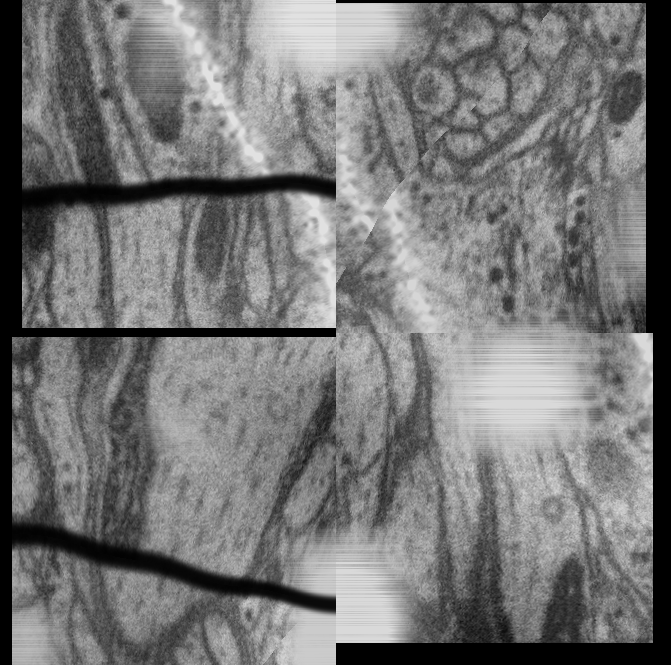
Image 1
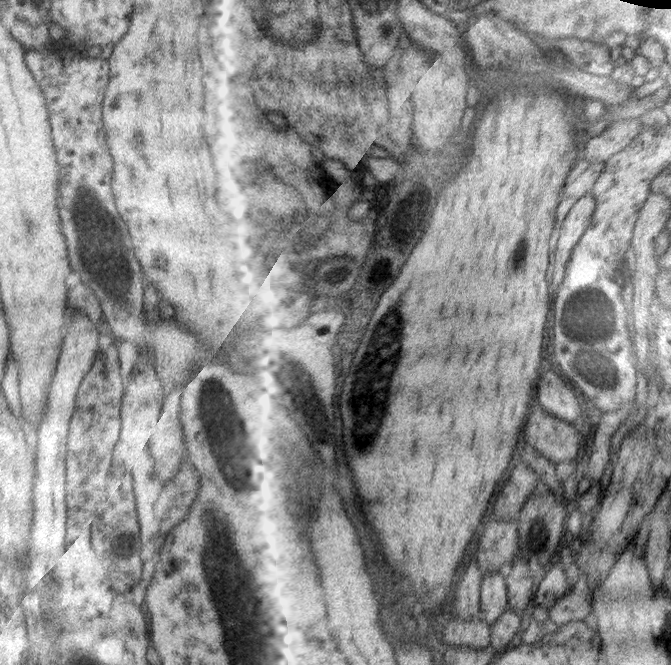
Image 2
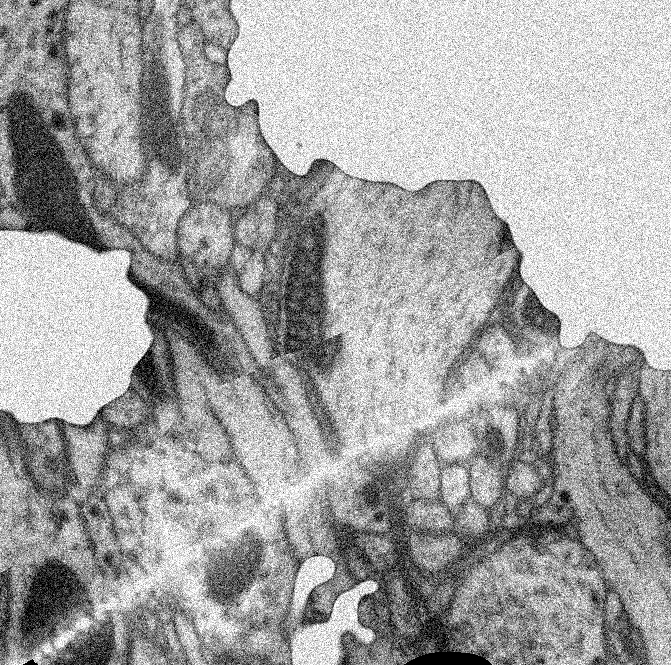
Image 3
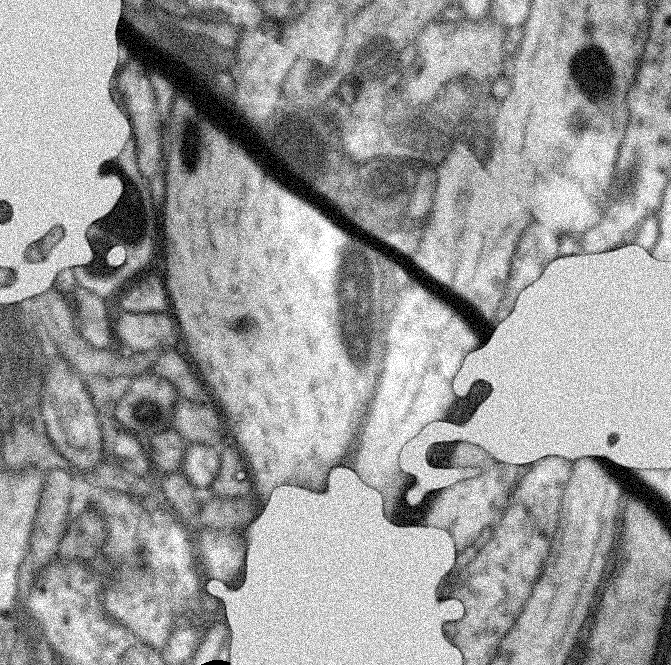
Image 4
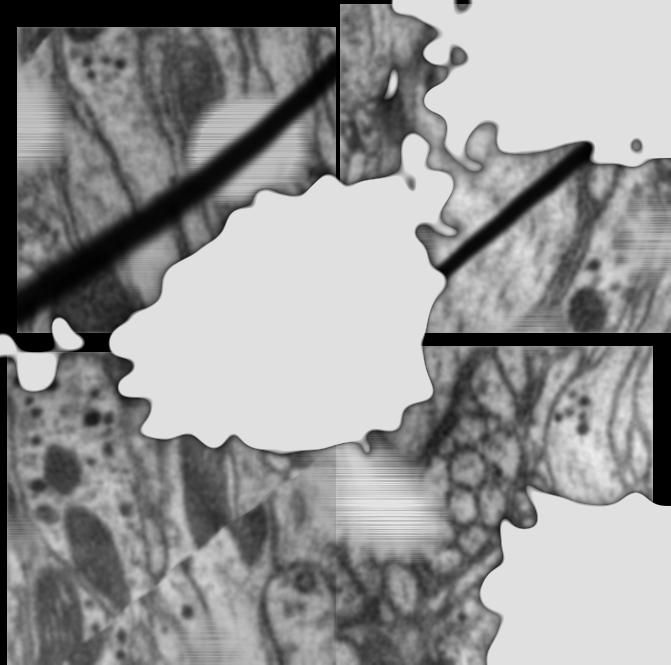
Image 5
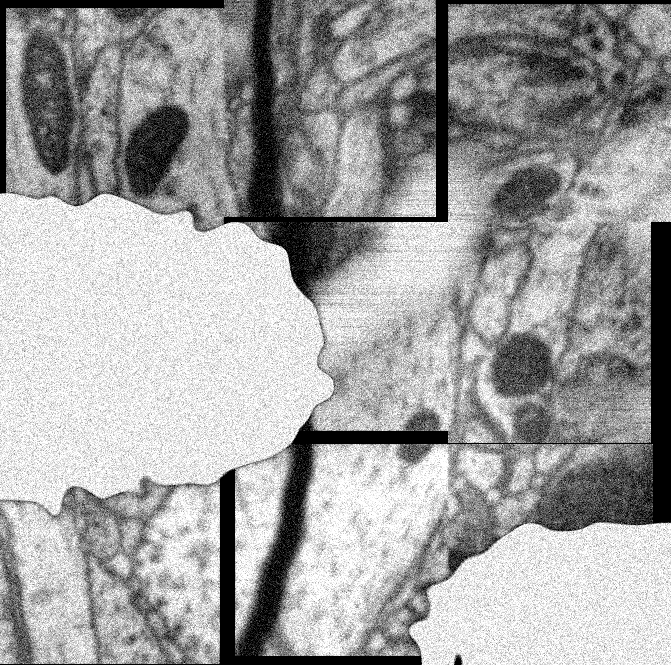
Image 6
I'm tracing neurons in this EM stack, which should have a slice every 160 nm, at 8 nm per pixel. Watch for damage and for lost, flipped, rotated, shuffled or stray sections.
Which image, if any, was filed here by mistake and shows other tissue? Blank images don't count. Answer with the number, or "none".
none

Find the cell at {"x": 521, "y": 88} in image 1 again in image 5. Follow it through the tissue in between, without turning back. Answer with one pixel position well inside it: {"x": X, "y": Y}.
{"x": 492, "y": 501}

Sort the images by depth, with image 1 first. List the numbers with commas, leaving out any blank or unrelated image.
1, 5, 3, 2, 4, 6

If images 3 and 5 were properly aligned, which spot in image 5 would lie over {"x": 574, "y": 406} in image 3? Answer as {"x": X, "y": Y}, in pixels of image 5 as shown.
{"x": 575, "y": 450}

